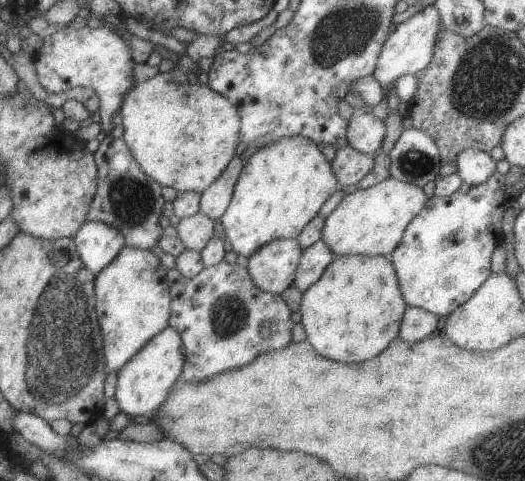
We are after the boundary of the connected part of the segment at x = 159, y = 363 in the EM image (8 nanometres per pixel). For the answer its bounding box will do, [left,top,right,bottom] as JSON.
[114,325,185,419]

